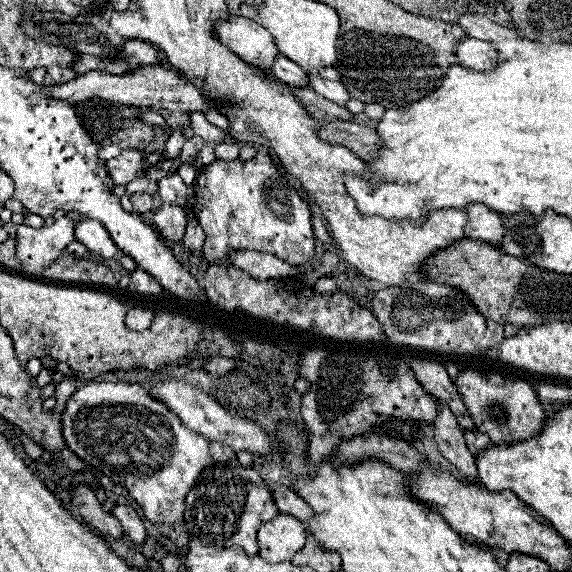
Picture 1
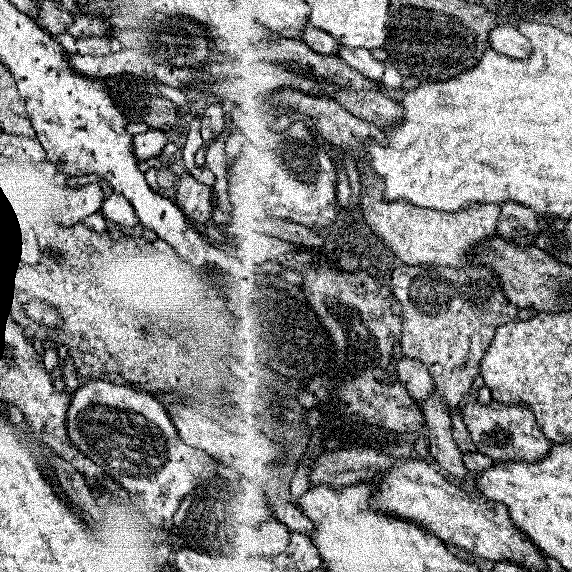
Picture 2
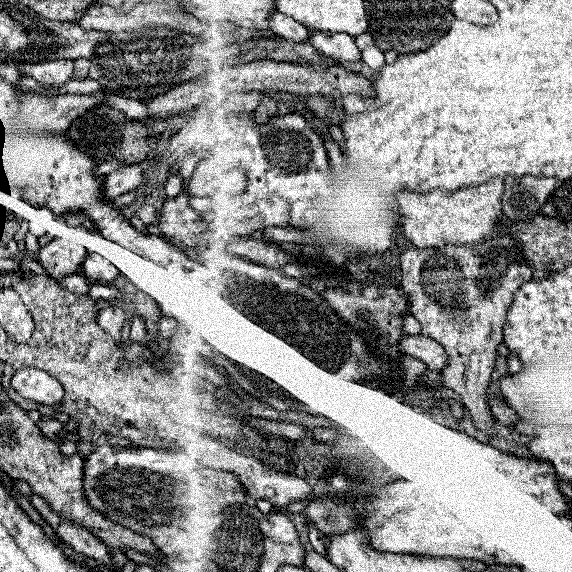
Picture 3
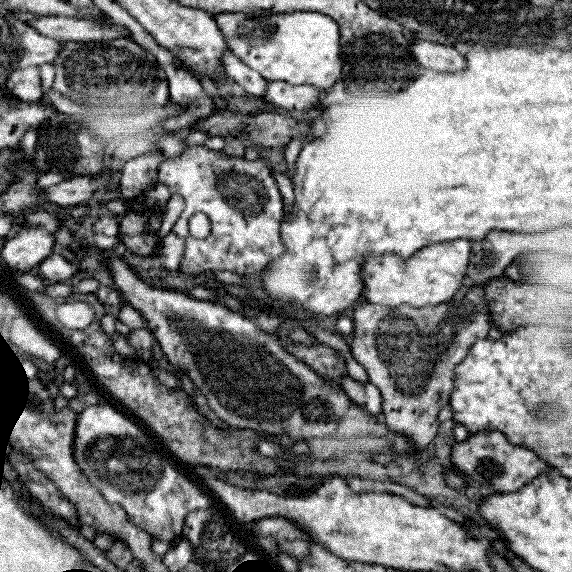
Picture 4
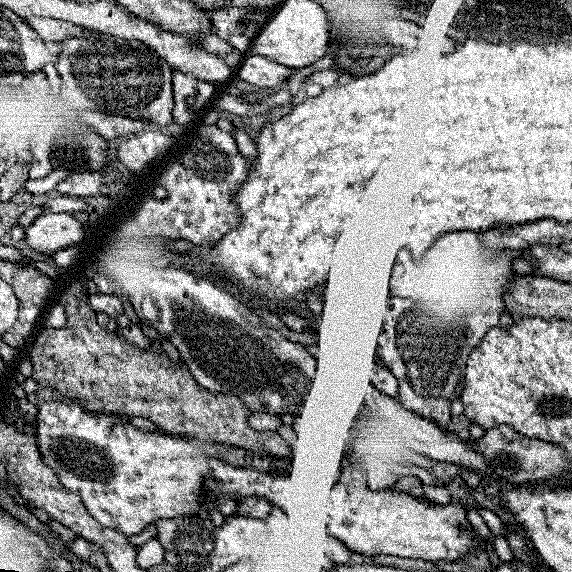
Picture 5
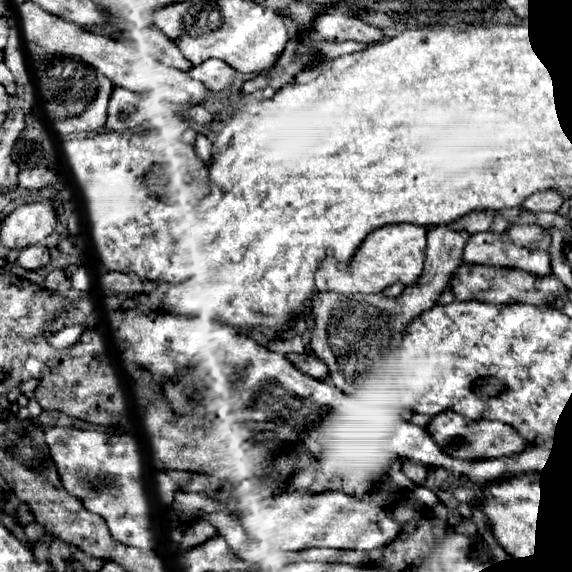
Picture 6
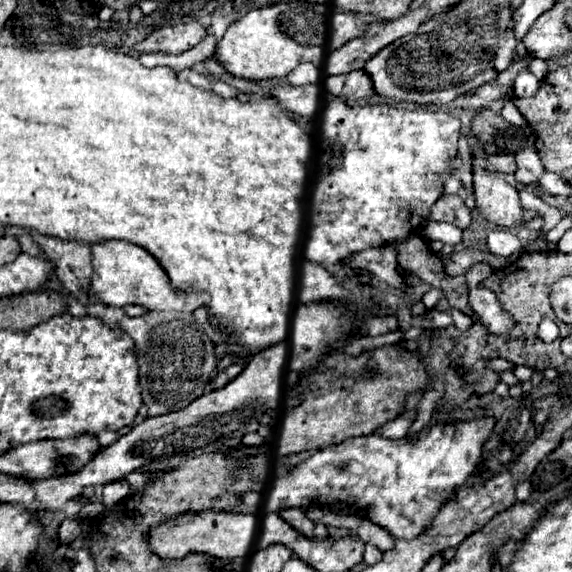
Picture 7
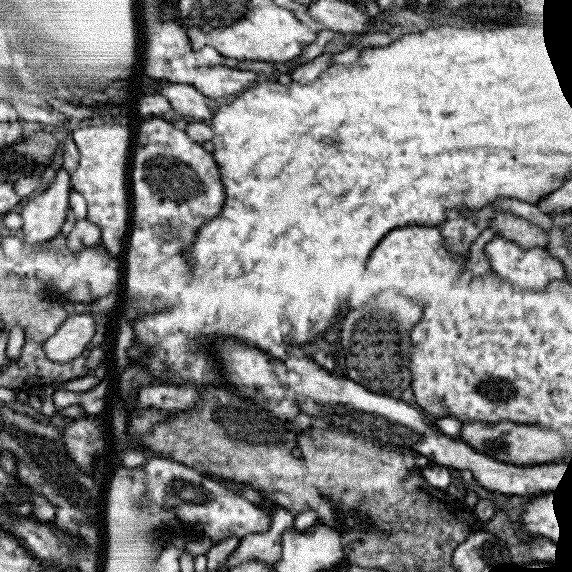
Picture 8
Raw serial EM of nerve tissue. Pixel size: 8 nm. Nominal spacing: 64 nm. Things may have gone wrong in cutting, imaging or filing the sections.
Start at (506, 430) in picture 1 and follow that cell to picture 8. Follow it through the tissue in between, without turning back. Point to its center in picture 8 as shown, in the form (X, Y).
(522, 445)

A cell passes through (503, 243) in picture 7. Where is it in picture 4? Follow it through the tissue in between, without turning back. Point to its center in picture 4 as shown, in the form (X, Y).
(55, 269)

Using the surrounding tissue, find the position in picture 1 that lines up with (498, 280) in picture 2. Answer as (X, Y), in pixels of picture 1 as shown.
(477, 294)

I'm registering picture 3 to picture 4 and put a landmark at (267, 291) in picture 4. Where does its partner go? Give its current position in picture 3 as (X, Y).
(311, 242)

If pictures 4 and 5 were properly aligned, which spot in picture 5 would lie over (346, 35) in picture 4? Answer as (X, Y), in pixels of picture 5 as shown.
(326, 18)

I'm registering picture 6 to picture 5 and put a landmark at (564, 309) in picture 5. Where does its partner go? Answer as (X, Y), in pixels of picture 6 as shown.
(504, 291)

